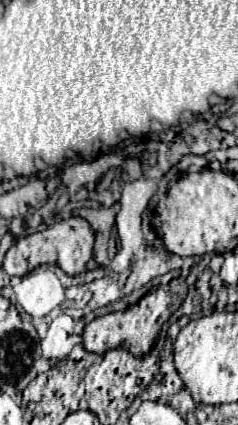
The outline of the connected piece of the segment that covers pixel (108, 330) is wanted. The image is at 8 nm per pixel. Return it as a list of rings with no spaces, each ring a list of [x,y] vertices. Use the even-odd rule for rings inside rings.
[[[163,286],[153,288],[135,306],[131,306],[123,312],[111,312],[111,314],[99,316],[93,322],[89,322],[81,332],[83,346],[95,354],[105,354],[107,350],[121,346],[121,348],[129,350],[135,358],[141,358],[153,348],[161,326],[169,320],[173,310],[175,310],[175,302],[173,302],[171,292],[167,292]]]

